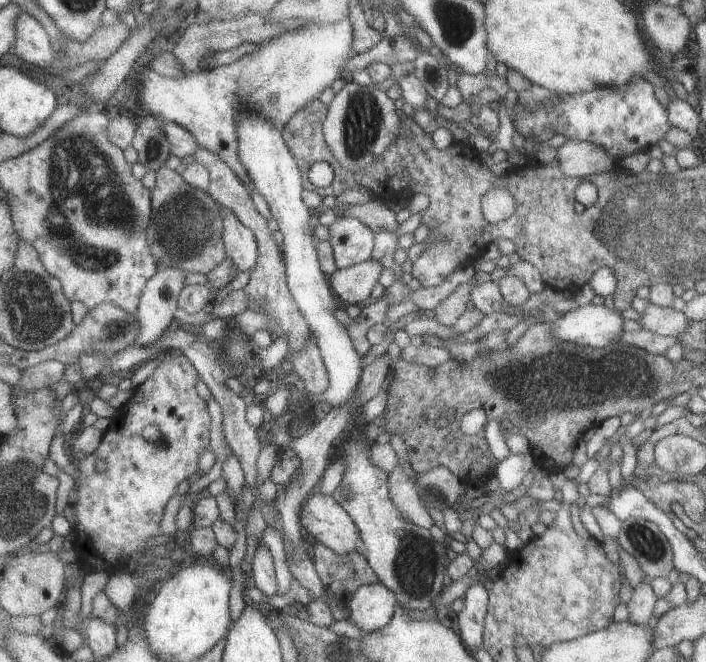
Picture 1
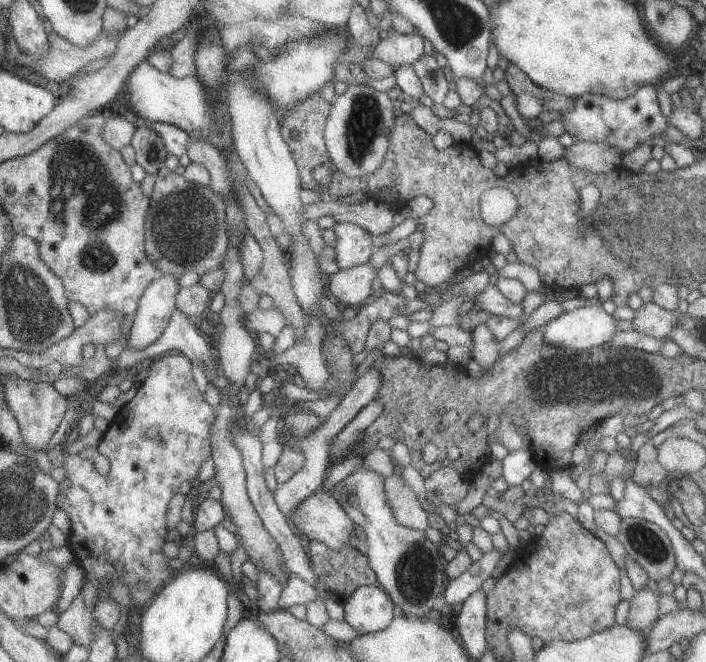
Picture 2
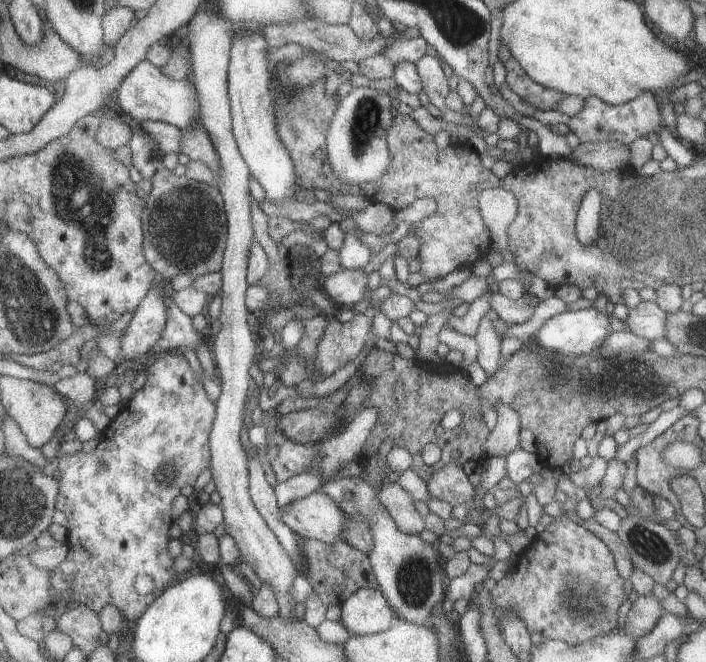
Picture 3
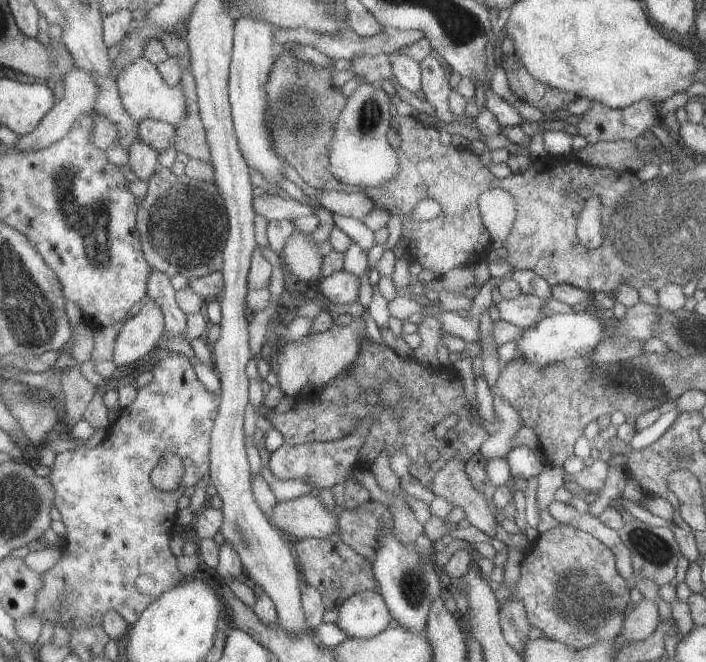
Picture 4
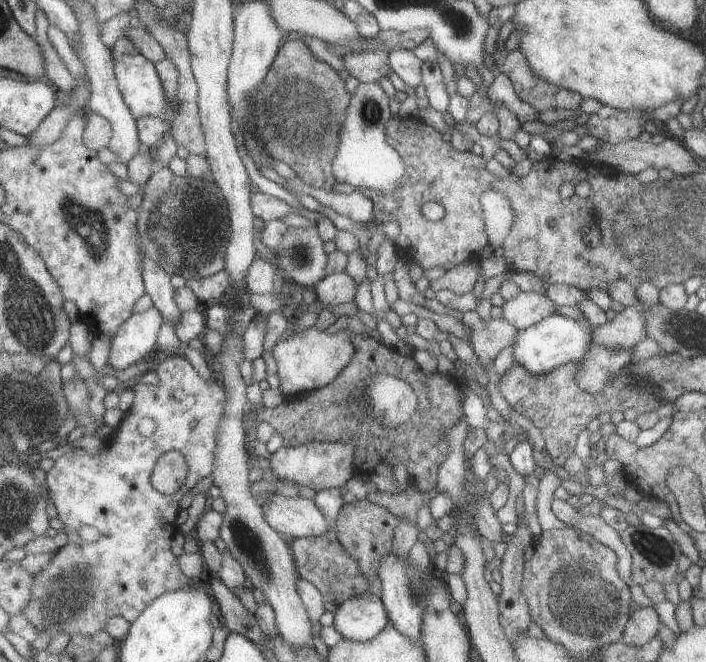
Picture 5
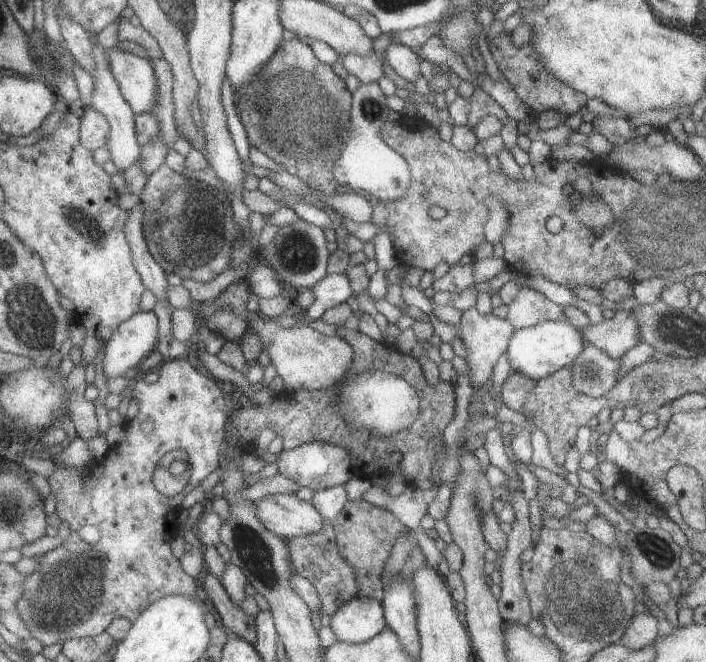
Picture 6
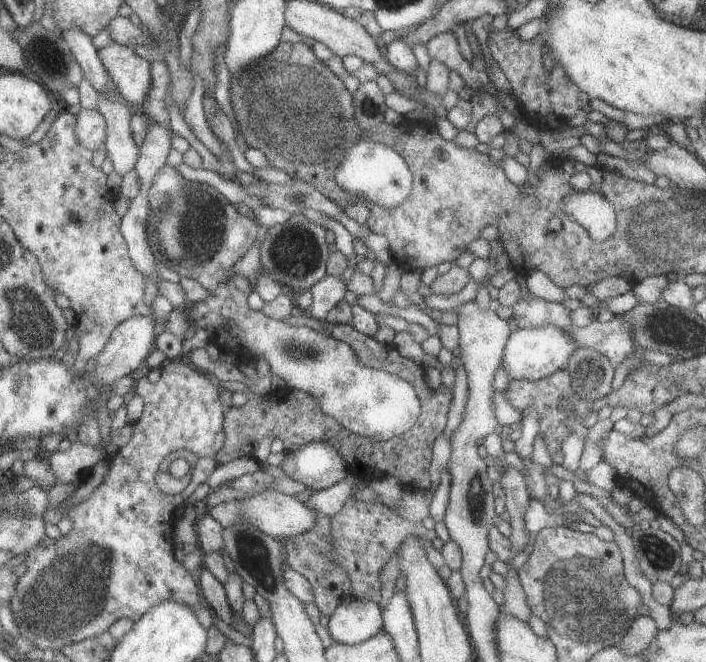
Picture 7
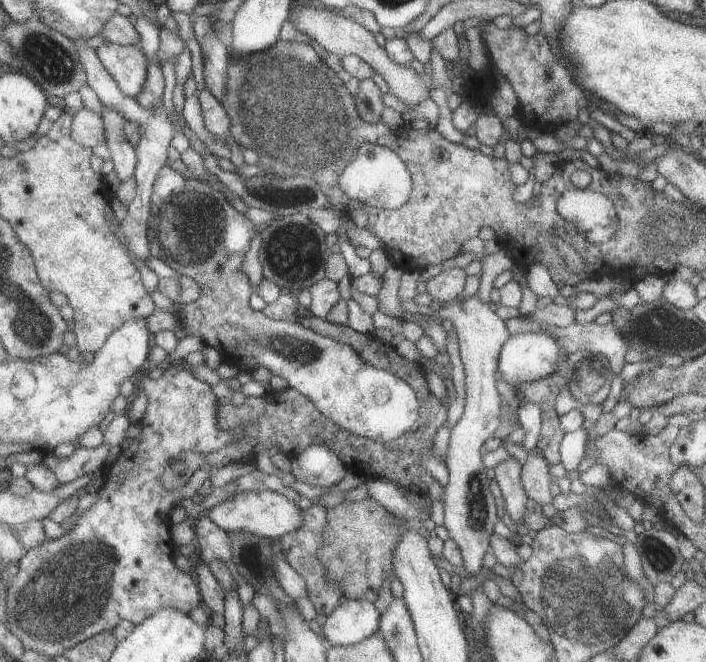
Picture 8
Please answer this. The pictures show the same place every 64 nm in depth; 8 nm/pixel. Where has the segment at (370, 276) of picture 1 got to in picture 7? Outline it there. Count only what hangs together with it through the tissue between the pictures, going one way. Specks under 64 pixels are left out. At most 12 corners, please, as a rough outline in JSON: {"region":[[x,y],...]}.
{"region":[[326,275],[309,288],[307,316],[323,321],[346,296],[346,277]]}

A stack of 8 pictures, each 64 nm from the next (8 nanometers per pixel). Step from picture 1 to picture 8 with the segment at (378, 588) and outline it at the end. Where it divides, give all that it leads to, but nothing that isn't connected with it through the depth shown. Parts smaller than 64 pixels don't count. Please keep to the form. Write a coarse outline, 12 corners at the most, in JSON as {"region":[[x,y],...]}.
{"region":[[342,599],[322,626],[331,646],[379,631],[373,602]]}

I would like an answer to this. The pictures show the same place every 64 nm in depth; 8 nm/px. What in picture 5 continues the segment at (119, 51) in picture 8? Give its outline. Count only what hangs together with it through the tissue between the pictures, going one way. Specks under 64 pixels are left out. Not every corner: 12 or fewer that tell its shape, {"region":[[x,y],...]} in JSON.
{"region":[[141,54],[117,60],[125,102],[140,120],[173,123],[181,110],[169,98],[157,64]]}

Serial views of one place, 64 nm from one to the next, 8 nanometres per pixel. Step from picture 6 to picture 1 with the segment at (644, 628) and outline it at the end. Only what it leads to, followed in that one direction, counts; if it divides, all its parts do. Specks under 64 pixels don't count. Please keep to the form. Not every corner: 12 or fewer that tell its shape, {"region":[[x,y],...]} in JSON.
{"region":[[648,580],[634,587],[628,621],[653,626],[658,598]]}

